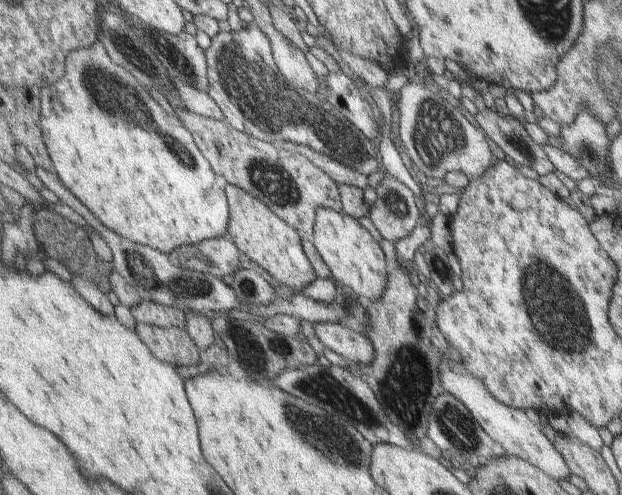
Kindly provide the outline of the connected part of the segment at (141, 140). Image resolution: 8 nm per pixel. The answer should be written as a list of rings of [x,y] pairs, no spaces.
[[[100,40],[87,49],[72,51],[67,65],[68,72],[60,82],[40,86],[42,140],[61,184],[107,228],[163,253],[228,236],[232,218],[228,181],[216,174],[180,117],[168,114],[148,94],[148,88],[141,86],[126,68],[112,62]]]

